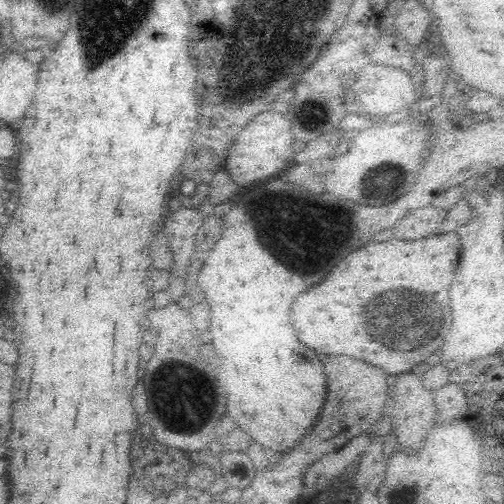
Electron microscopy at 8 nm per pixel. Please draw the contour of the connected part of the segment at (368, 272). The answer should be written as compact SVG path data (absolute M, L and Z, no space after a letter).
M458 232L440 234L442 236L428 236L424 240L372 242L348 254L322 284L296 298L290 318L302 344L322 354L354 356L388 374L408 372L426 360L426 356L434 356L434 352L442 348L446 328L450 328L450 296L446 296L446 292L450 292L460 256Z

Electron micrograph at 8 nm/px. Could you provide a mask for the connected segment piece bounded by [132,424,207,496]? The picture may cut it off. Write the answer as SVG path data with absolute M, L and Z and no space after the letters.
M148 424L138 426L134 442L132 442L133 476L150 494L160 496L160 494L170 494L172 490L189 487L193 473L198 469L203 469L206 464L207 460L205 459L198 459L182 449L160 444Z

